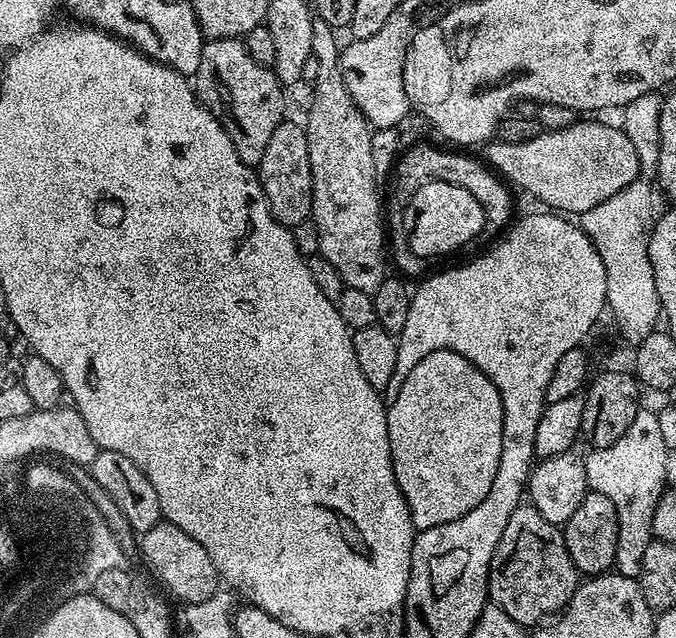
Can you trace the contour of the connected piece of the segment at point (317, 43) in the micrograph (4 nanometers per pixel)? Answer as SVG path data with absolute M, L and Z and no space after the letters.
M313 19L314 26L314 42L312 43L312 57L318 61L318 74L314 81L316 87L316 97L312 100L312 105L308 108L308 120L304 124L304 133L306 134L306 146L310 146L310 166L312 167L312 214L311 221L316 225L318 230L318 242L320 243L319 255L326 258L326 262L330 262L330 266L334 266L334 270L338 270L338 274L342 278L345 286L354 290L362 290L363 292L376 292L378 286L382 286L384 277L389 275L388 268L388 252L384 249L384 208L380 205L380 192L374 172L373 155L371 154L371 136L373 129L370 127L368 120L360 113L360 107L352 100L352 95L346 90L344 85L344 72L340 69L340 53L342 51L341 41L336 41L337 33L326 22Z

